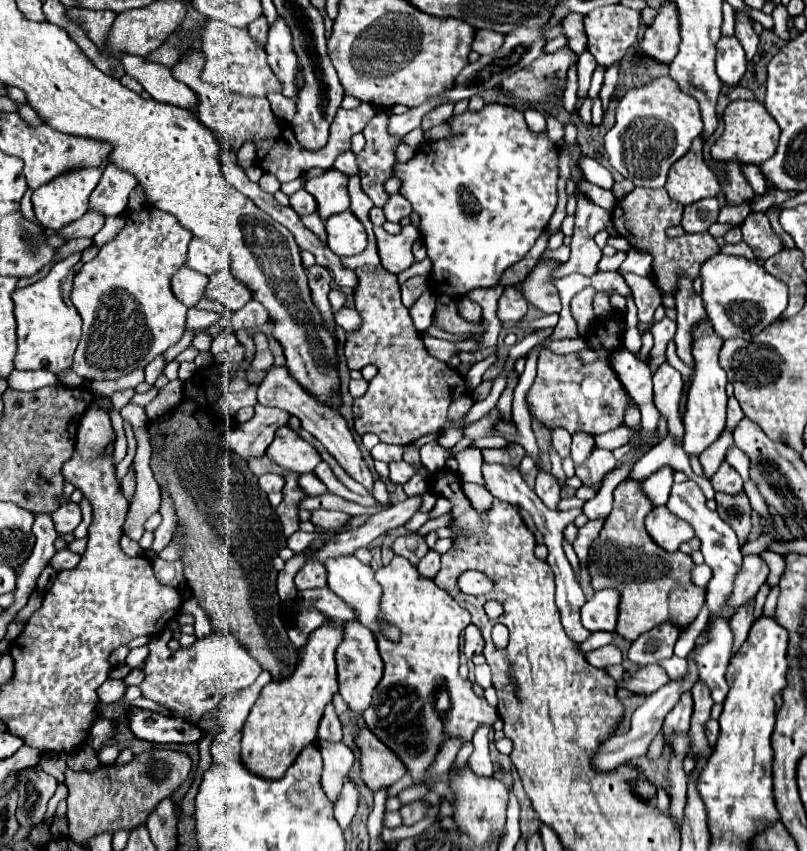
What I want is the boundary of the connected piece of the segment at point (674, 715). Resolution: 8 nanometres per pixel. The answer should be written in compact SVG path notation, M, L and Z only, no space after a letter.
M683 693L681 699L677 701L677 705L669 711L669 715L665 717L663 723L663 735L667 745L671 745L671 737L679 735L679 733L687 733L689 731L689 721L691 721L691 713L693 713L693 699L691 693Z

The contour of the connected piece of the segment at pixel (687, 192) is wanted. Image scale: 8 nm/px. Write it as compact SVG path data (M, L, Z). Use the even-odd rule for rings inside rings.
M697 137L689 153L671 167L665 189L669 197L681 205L717 195L719 181L703 161L703 137Z

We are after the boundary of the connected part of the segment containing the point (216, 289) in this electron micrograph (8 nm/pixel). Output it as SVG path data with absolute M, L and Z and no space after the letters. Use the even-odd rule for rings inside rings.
M221 271L221 273L211 275L203 293L203 299L215 301L229 311L239 311L251 297L253 293L247 287L243 287L231 275L231 271Z

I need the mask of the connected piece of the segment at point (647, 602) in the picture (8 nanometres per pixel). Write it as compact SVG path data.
M625 479L615 489L613 511L591 549L595 553L593 565L589 567L595 591L605 587L621 589L617 633L627 641L635 641L641 633L647 633L661 623L679 627L693 623L705 601L705 589L691 581L693 559L681 551L667 553L651 541L651 535L645 529L645 515L651 513L655 505L643 493L641 485L641 481Z

